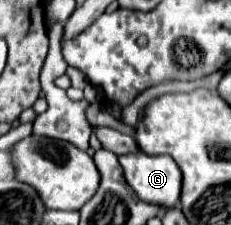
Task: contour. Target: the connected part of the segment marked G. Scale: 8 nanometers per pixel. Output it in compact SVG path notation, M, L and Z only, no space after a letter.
M143 151L119 157L125 181L141 201L171 209L179 203L181 173L169 155L145 155Z

